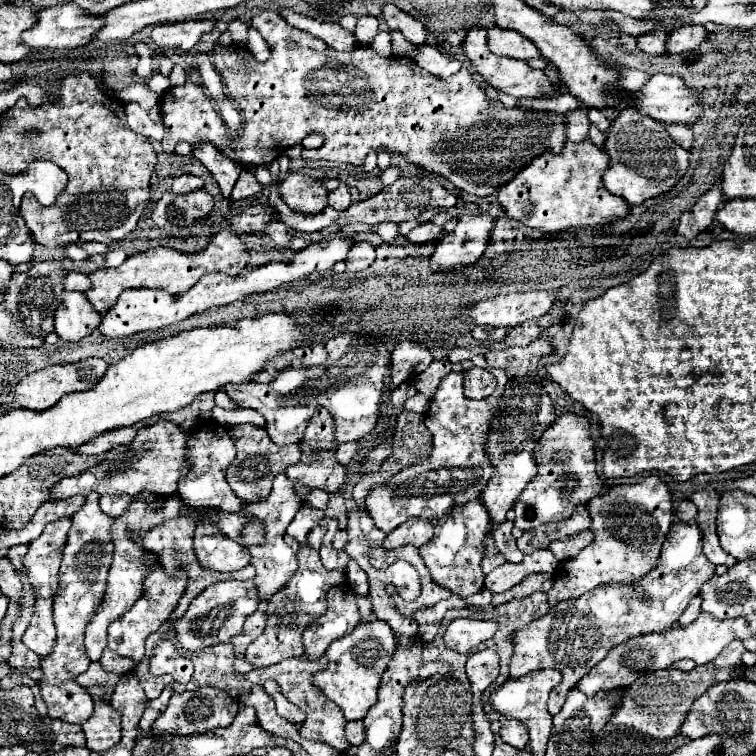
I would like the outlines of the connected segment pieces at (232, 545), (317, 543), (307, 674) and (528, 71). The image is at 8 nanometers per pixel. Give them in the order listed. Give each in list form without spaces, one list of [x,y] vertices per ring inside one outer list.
[[[204,518],[196,526],[194,552],[202,566],[220,572],[240,570],[250,564],[250,552],[238,542],[226,538],[210,518]]]
[[[316,526],[316,528],[308,534],[306,546],[308,546],[308,548],[320,548],[320,546],[322,546],[322,538],[324,538],[324,534],[326,534],[326,528]]]
[[[302,656],[302,658],[288,658],[288,660],[282,660],[274,666],[266,666],[266,668],[254,668],[252,672],[246,674],[246,678],[252,682],[252,684],[264,684],[266,680],[276,680],[280,684],[280,690],[282,694],[288,698],[288,702],[292,702],[300,712],[304,712],[306,720],[298,726],[298,734],[304,738],[304,740],[312,740],[312,742],[326,742],[330,744],[332,748],[336,750],[348,750],[348,740],[344,736],[344,728],[346,728],[346,718],[344,714],[340,712],[340,708],[336,706],[336,702],[328,700],[324,696],[324,692],[320,692],[316,686],[314,686],[314,674],[328,668],[328,658],[326,656],[320,656],[316,660],[310,660],[308,656]]]
[[[472,26],[466,32],[466,38],[462,42],[464,54],[466,58],[472,62],[474,70],[496,90],[510,94],[514,98],[542,98],[542,96],[552,96],[556,90],[550,84],[550,80],[544,76],[542,70],[532,70],[524,60],[516,60],[516,58],[504,58],[504,56],[496,56],[492,54],[492,50],[488,48],[486,42],[486,28],[484,26]]]

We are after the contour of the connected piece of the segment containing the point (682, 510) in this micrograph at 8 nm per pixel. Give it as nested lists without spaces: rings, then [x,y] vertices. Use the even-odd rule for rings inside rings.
[[[682,500],[676,508],[676,516],[678,520],[684,520],[684,522],[692,522],[694,516],[696,516],[696,506],[690,502],[690,500]]]

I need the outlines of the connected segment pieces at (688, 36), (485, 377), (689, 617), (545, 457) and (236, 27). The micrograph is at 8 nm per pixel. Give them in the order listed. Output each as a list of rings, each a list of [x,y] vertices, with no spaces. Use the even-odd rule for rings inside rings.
[[[684,26],[684,28],[672,30],[670,42],[668,42],[668,52],[680,54],[680,52],[698,48],[706,38],[708,38],[708,32],[704,26]]]
[[[454,364],[452,366],[454,372],[464,372],[464,394],[468,398],[474,398],[474,400],[482,400],[486,396],[490,396],[496,388],[496,378],[488,372],[488,370],[482,370],[482,368],[470,368],[468,372],[462,370],[460,364]]]
[[[694,596],[694,598],[690,600],[688,608],[684,610],[684,614],[680,616],[678,624],[680,624],[680,626],[688,626],[690,622],[694,622],[694,620],[700,616],[700,612],[702,612],[702,598],[700,598],[700,596]]]
[[[566,412],[558,416],[542,438],[536,444],[544,444],[544,454],[536,452],[538,474],[524,488],[516,500],[514,524],[522,530],[532,530],[546,522],[564,522],[568,520],[578,506],[586,506],[594,496],[600,496],[608,490],[596,474],[594,468],[594,444],[590,440],[590,424],[584,416]]]
[[[230,20],[228,22],[228,28],[226,28],[228,32],[230,32],[230,36],[232,36],[232,40],[236,42],[236,44],[246,44],[248,42],[248,26],[244,24],[244,22],[240,22],[240,20]]]

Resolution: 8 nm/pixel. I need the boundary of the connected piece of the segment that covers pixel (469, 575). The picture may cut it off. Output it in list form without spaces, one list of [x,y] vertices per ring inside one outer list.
[[[478,500],[466,502],[464,506],[454,506],[444,518],[436,520],[432,542],[420,548],[420,556],[426,562],[426,568],[432,574],[432,580],[450,592],[468,598],[484,588],[484,574],[480,568],[482,562],[482,540],[488,532],[490,516]]]

